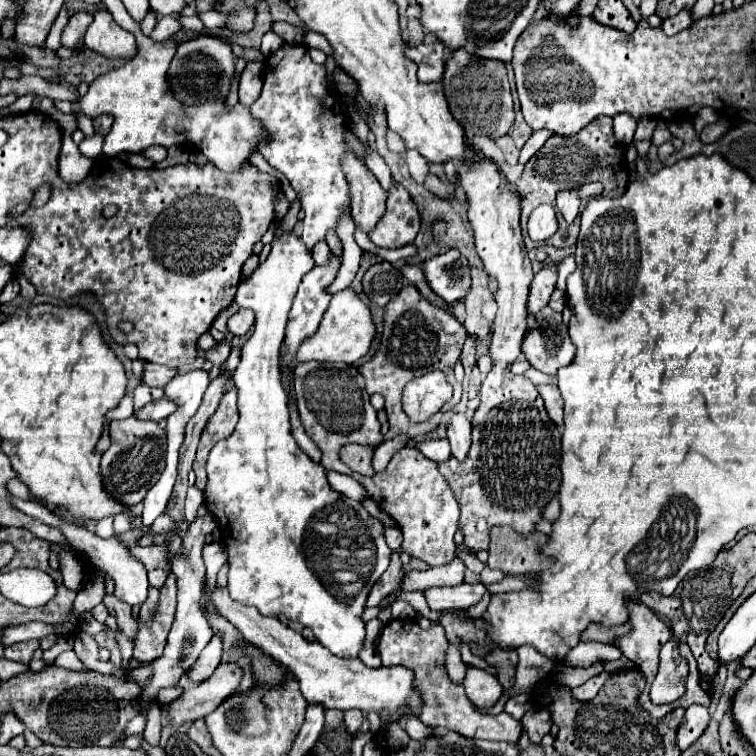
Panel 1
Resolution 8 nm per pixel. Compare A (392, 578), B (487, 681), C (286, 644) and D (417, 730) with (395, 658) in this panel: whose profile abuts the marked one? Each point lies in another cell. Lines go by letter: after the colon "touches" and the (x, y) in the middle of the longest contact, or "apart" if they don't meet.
A: apart
B: touches (468, 697)
C: touches (413, 681)
D: touches (422, 722)

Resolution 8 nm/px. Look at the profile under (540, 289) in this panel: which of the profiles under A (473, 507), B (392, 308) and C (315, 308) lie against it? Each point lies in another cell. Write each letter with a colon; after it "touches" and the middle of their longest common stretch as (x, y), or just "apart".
A: touches (527, 298)
B: apart
C: apart

